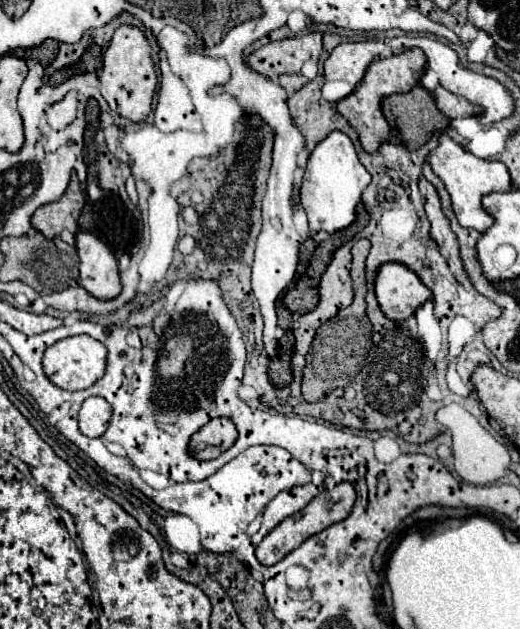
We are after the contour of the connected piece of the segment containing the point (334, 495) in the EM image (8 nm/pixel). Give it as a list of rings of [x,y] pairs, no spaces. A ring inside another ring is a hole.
[[[338,483],[334,489],[330,491],[322,491],[318,497],[314,497],[302,511],[286,517],[278,527],[274,527],[262,541],[260,545],[256,547],[256,559],[262,563],[262,565],[274,565],[278,563],[280,559],[284,559],[290,551],[294,551],[302,541],[306,541],[308,537],[324,531],[326,527],[334,525],[334,523],[340,523],[342,519],[346,519],[352,511],[352,505],[354,505],[354,499],[356,499],[356,491],[350,483]]]

